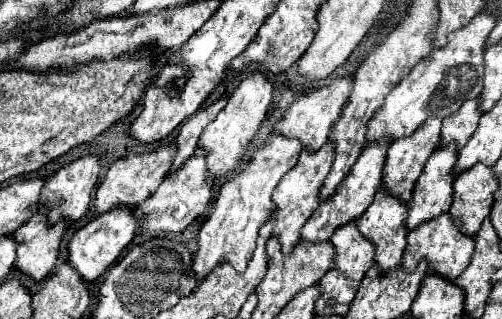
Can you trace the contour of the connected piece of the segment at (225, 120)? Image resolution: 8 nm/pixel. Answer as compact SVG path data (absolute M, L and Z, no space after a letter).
M259 70L257 72L247 72L243 76L243 80L239 82L239 86L235 88L235 92L231 94L227 106L203 130L203 134L199 138L199 146L205 148L207 168L215 178L221 178L227 172L231 172L237 166L237 160L245 154L247 144L255 136L259 124L263 122L263 118L265 118L265 114L271 106L273 90L275 90L275 84L263 72L259 72Z

